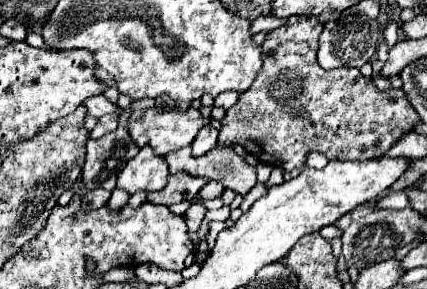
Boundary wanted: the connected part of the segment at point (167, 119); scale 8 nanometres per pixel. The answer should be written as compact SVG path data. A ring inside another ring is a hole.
M146 108L146 110L136 110L130 114L128 120L128 134L132 138L132 142L142 148L142 146L150 146L154 150L154 154L164 156L168 152L180 150L184 146L190 146L192 140L196 138L196 134L200 132L200 128L204 124L208 124L210 120L204 118L198 110L190 108L184 114L180 114L180 110L156 110L156 108Z

